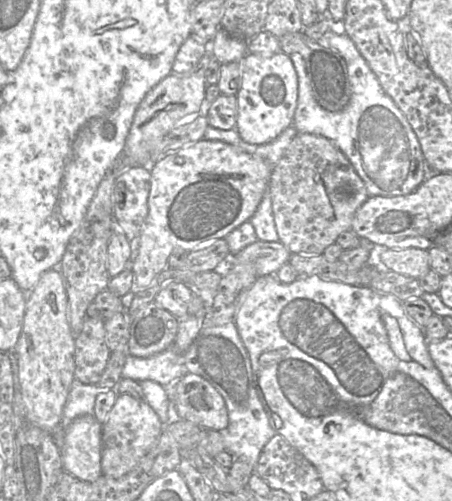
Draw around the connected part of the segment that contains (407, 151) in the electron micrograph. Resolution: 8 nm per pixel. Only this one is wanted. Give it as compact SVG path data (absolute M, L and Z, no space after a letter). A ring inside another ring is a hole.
M328 30L316 42L332 48L344 58L351 88L350 100L339 112L323 109L311 91L302 55L292 53L289 56L298 78L298 99L293 126L298 133L319 135L330 140L350 161L362 179L369 197L394 197L413 192L428 177L431 170L405 115L383 90L377 76L350 37L345 33L335 34Z

